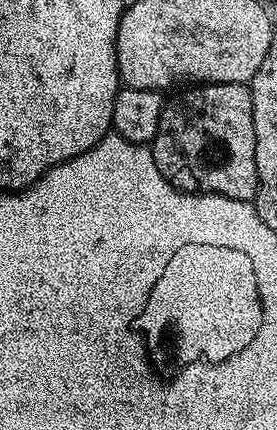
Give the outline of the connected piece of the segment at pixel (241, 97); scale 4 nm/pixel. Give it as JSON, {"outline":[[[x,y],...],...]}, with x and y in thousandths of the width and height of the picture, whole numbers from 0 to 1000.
{"outline":[[[801,193],[679,202],[635,221],[625,235],[596,233],[563,319],[542,330],[570,398],[668,449],[783,449],[910,467],[931,435],[931,388],[917,370],[906,205],[892,195]]]}

